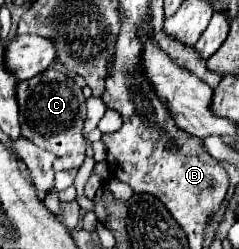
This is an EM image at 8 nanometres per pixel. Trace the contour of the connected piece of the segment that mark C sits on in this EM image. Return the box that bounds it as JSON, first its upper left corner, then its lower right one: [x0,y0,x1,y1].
[17,69,85,169]

